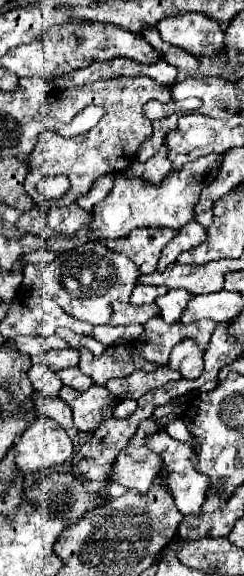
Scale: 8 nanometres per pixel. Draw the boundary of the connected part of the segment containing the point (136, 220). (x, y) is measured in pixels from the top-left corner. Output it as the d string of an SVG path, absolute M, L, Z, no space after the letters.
M210 154L194 162L186 162L182 170L174 170L172 174L168 174L168 180L164 180L160 186L144 186L144 182L136 182L134 178L124 178L122 174L116 174L112 192L92 210L92 222L72 236L60 234L46 240L44 248L52 252L66 252L86 242L96 242L104 238L126 238L132 228L140 226L180 228L192 222L192 210L196 206L196 198L202 192L202 180L204 184L212 182L212 178L216 178L220 170L220 162L222 162L220 154Z

